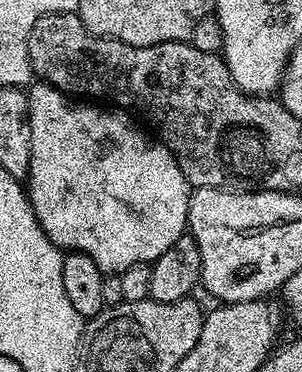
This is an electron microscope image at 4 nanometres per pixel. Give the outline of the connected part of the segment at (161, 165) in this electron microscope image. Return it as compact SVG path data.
M43 81L33 84L27 88L30 165L26 194L46 237L65 252L80 251L88 255L105 273L119 273L162 257L178 237L186 234L190 205L188 182L170 149L155 138L147 139L138 128L132 127L133 120L123 110L77 101Z

